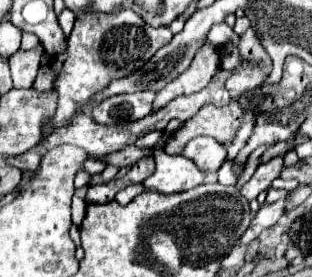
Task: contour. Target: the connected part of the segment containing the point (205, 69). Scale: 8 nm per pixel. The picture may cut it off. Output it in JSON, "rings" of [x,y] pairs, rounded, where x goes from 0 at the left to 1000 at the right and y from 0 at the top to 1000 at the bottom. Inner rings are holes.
{"rings":[[[660,152],[635,195],[622,202],[615,231],[603,238],[603,253],[590,253],[577,274],[564,274],[551,296],[538,296],[506,339],[500,339],[500,368],[487,383],[487,404],[500,404],[506,390],[532,383],[551,354],[583,347],[583,339],[622,339],[635,325],[647,325],[673,282],[705,253],[705,202],[712,202],[712,173],[699,181],[686,159]]]}

